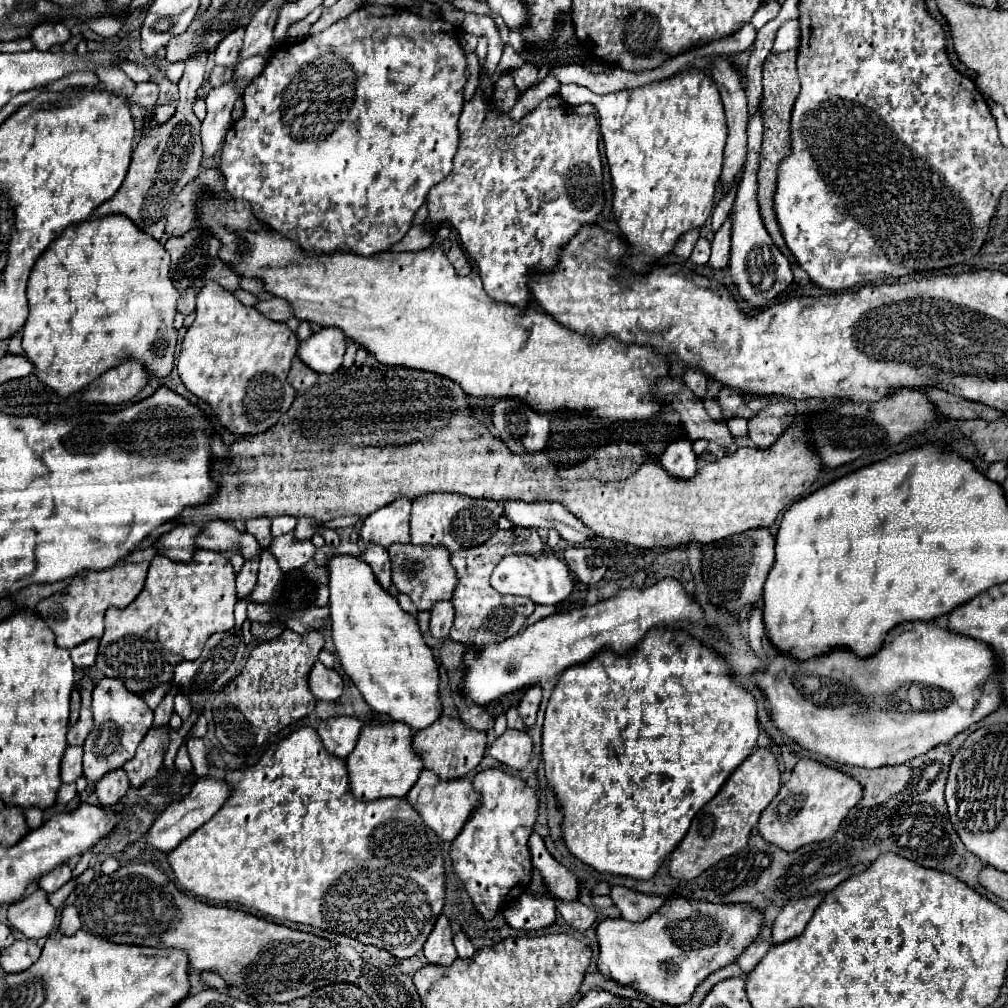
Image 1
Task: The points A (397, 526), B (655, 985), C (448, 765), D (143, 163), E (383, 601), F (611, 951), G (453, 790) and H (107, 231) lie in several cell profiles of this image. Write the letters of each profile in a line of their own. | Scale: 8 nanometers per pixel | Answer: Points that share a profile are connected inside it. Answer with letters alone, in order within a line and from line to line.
A
B F
C
D
E
G
H

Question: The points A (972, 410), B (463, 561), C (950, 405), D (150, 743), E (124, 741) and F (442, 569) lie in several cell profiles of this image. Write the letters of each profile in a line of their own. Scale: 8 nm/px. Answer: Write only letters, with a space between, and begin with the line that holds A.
A C
B
D
E
F

